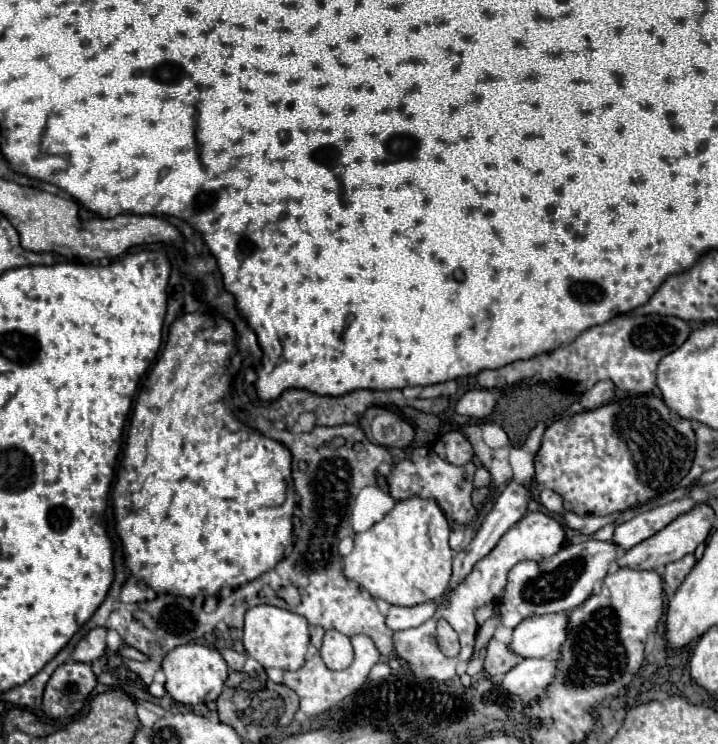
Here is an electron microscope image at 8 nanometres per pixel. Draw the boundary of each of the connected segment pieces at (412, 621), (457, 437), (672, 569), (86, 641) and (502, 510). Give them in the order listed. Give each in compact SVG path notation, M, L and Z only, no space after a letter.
M444 598L440 600L430 600L430 602L424 602L424 604L418 604L418 606L410 606L410 608L404 608L404 606L392 606L388 616L386 616L386 622L388 626L392 626L392 630L406 630L406 628L412 628L412 626L420 626L424 624L428 618L434 616L436 608L440 606Z
M458 430L446 432L446 434L434 444L434 452L436 452L440 458L444 458L444 460L448 460L448 462L452 462L452 464L456 464L456 466L468 464L468 462L472 460L472 456L474 456L472 444L470 444L470 442L466 440L466 436L464 436L462 432L458 432Z
M688 554L688 556L684 556L684 558L676 560L676 562L666 564L664 576L662 576L662 578L664 578L664 584L666 584L668 588L676 590L676 588L684 582L684 578L688 576L688 572L694 568L694 564L696 564L694 554Z
M94 628L76 644L70 658L76 662L92 662L102 658L104 654L106 654L106 630Z
M510 482L498 496L498 500L494 502L492 510L482 518L482 524L474 536L474 540L458 554L454 554L452 558L452 578L450 578L450 584L448 584L448 592L454 590L460 582L464 582L464 578L472 572L472 568L496 546L496 542L526 514L526 506L528 506L528 500L530 500L530 494L528 494L528 488L524 488L522 484L516 484L516 482Z

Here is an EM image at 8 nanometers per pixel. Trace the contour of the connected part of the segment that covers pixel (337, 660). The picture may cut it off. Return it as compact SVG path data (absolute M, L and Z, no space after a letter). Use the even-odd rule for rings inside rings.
M328 630L324 634L320 656L322 656L324 664L330 670L344 670L344 668L348 668L352 664L352 658L354 658L350 638L340 634L338 630Z

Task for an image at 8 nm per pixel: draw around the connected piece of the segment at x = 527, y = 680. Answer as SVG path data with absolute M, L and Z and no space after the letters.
M526 658L518 666L514 666L502 678L502 688L510 694L520 696L522 700L530 700L536 694L542 694L556 676L558 660L556 658Z

